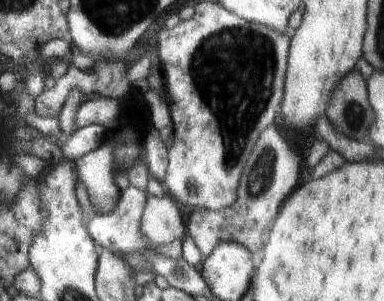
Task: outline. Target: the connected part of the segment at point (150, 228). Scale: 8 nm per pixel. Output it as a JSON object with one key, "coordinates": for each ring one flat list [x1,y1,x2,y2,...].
{"coordinates":[[167,193,160,197,148,194,140,223,141,233,157,245,184,238,186,228,180,214]]}

